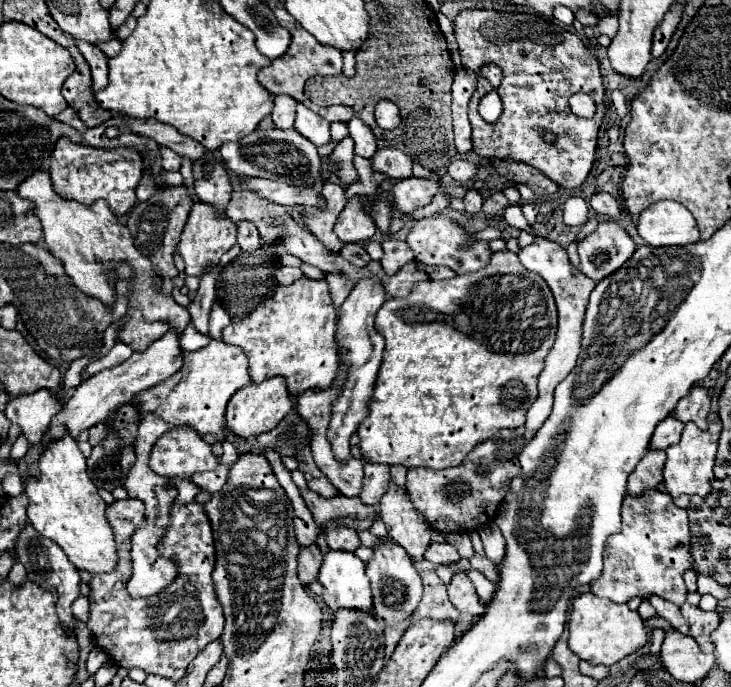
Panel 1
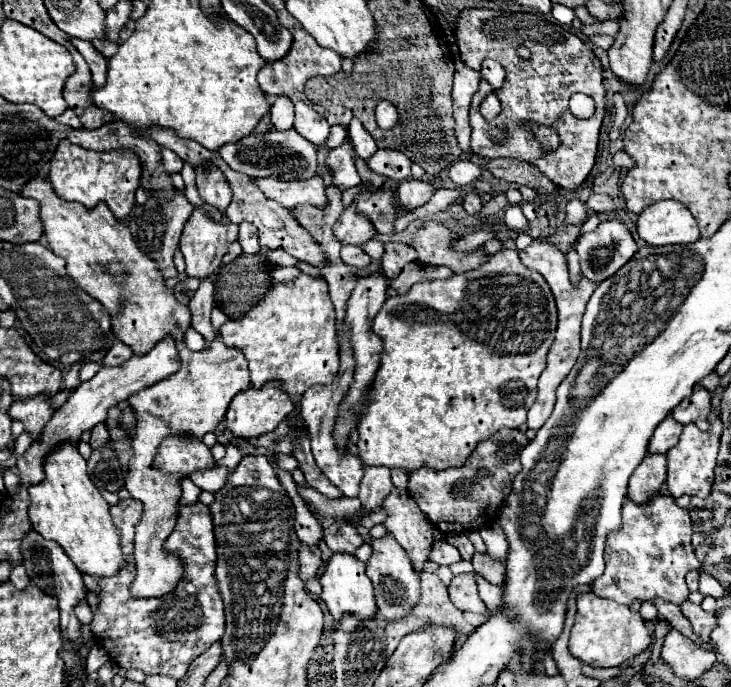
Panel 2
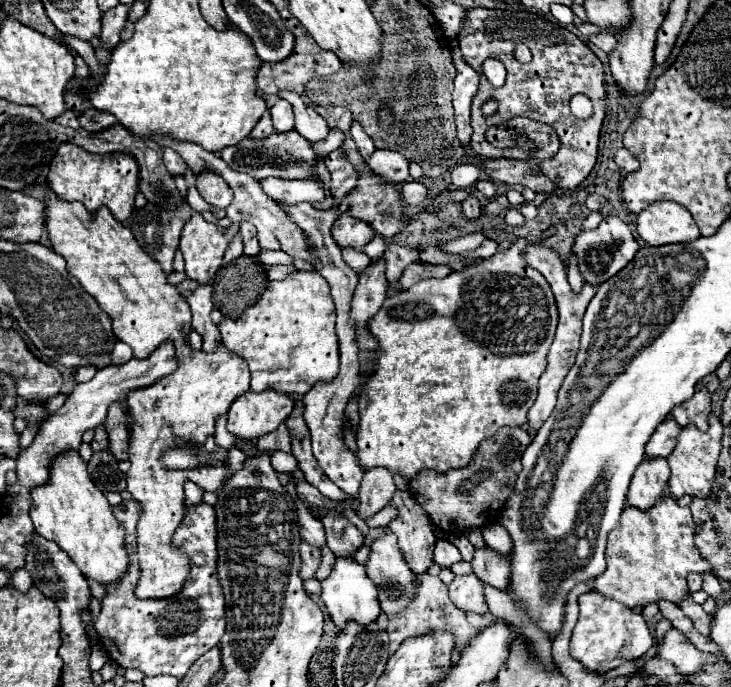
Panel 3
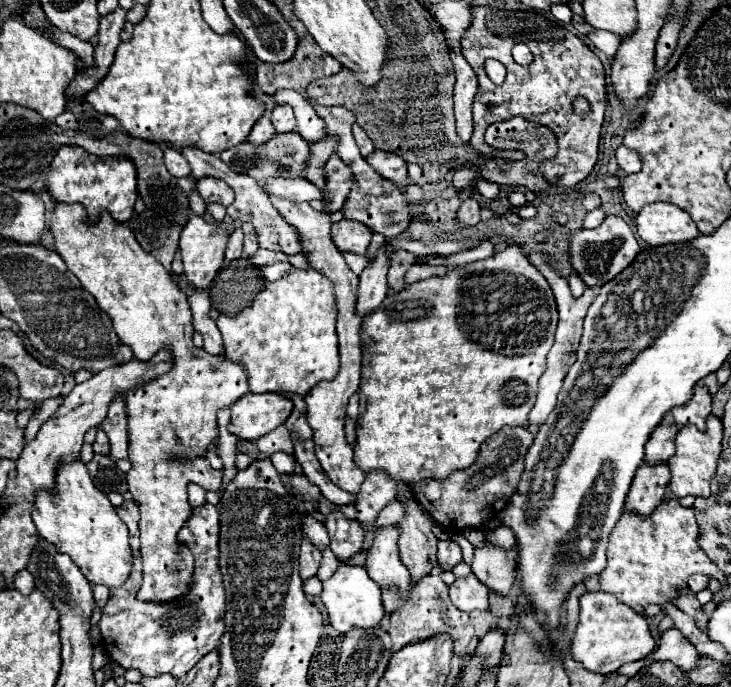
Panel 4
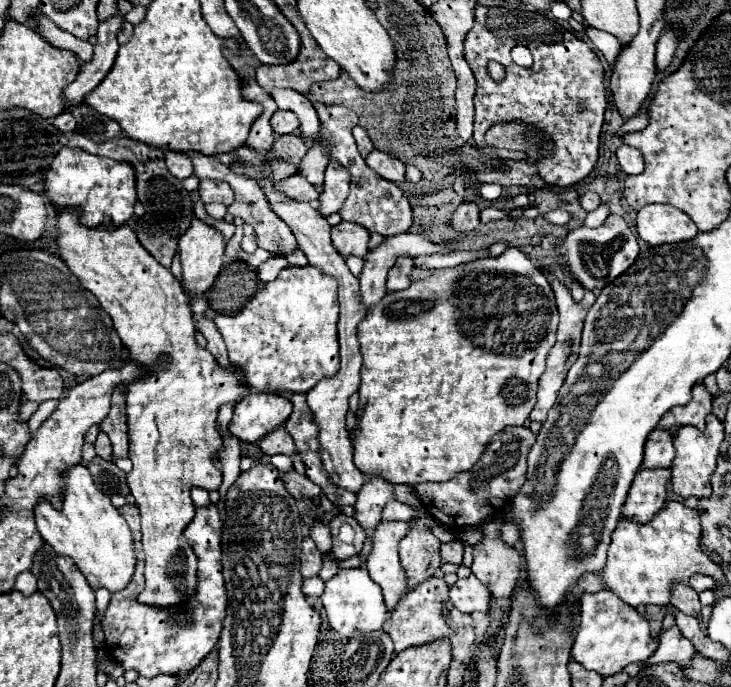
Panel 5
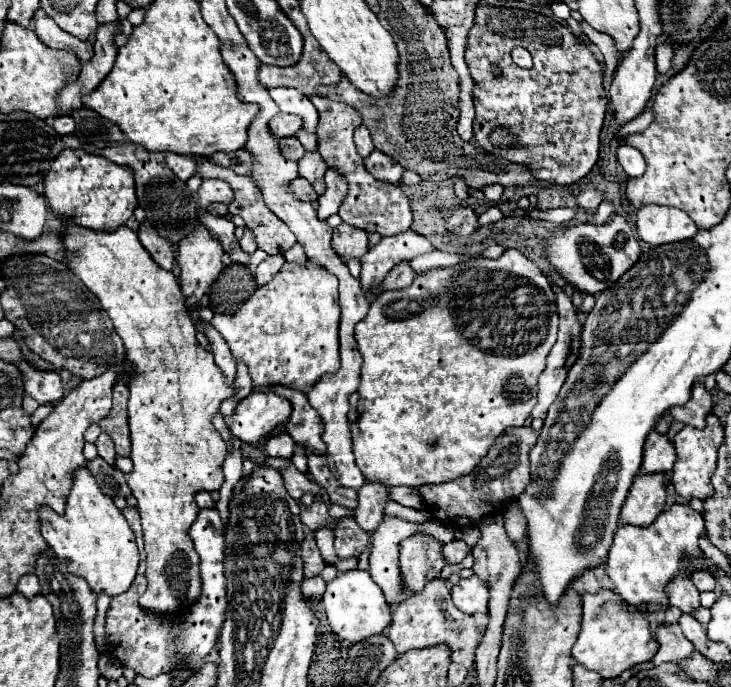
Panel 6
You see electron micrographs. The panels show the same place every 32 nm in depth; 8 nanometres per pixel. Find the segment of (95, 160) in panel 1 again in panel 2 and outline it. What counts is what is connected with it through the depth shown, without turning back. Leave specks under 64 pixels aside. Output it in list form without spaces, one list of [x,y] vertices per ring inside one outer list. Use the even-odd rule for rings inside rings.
[[[60,140],[52,162],[50,162],[50,182],[54,192],[64,200],[76,200],[86,208],[96,206],[96,202],[104,200],[116,218],[126,218],[136,204],[134,192],[140,186],[142,164],[132,150],[116,150],[116,152],[96,152],[86,150],[70,140]]]

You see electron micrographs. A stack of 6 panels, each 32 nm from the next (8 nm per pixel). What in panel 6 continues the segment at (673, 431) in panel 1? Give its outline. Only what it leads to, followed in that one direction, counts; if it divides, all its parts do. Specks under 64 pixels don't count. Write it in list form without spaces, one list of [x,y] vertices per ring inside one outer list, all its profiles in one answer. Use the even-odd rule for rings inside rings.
[[[650,432],[644,444],[642,472],[670,472],[674,464],[674,446],[666,434]]]

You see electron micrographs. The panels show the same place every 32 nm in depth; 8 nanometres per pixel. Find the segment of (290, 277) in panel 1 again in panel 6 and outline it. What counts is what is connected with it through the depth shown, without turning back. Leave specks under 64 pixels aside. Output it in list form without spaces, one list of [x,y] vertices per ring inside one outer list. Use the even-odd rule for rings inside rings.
[[[276,254],[276,256],[268,256],[256,270],[254,270],[254,276],[258,280],[258,286],[266,284],[268,280],[272,280],[272,276],[276,276],[276,272],[280,272],[280,268],[286,264],[284,256],[282,254]]]

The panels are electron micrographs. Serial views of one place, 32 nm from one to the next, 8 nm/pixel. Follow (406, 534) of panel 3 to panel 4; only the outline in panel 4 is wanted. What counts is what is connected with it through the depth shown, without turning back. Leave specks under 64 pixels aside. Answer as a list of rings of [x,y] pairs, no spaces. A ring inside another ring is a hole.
[[[396,496],[396,500],[406,510],[406,516],[394,524],[400,530],[400,556],[416,582],[420,576],[430,574],[430,570],[436,566],[438,538],[432,532],[434,520],[424,512],[424,508],[420,508],[416,500],[406,496]]]

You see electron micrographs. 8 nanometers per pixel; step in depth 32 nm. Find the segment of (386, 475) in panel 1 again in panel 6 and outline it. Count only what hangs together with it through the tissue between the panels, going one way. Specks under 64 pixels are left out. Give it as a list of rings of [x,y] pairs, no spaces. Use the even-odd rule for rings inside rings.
[[[366,482],[358,490],[358,508],[354,518],[358,526],[366,532],[374,532],[384,518],[384,504],[390,500],[390,488],[380,482]]]

